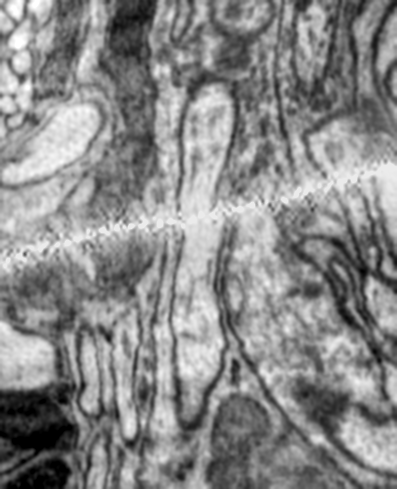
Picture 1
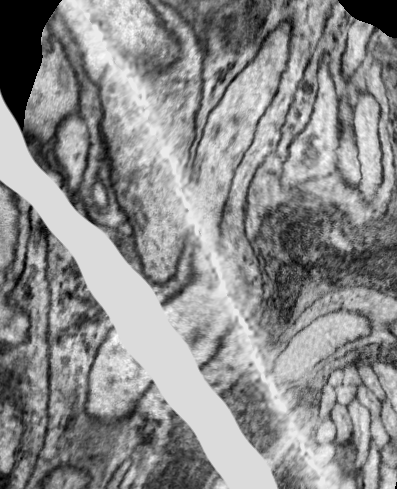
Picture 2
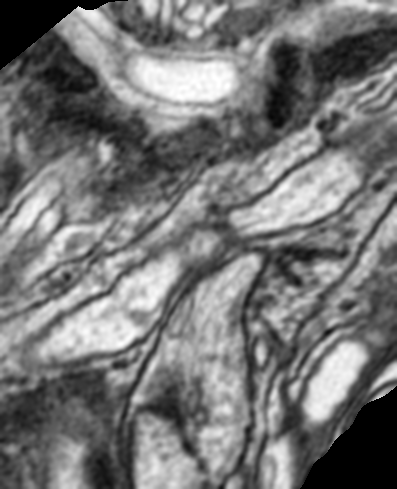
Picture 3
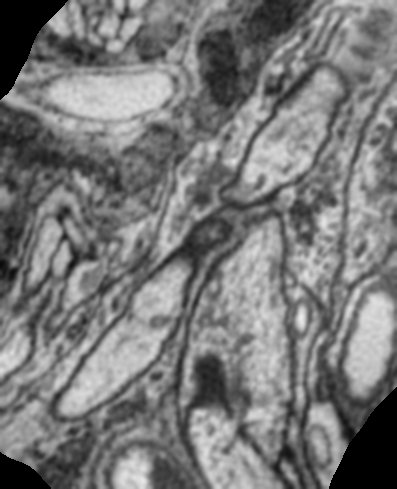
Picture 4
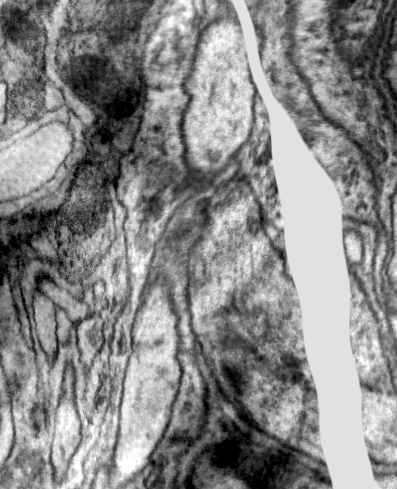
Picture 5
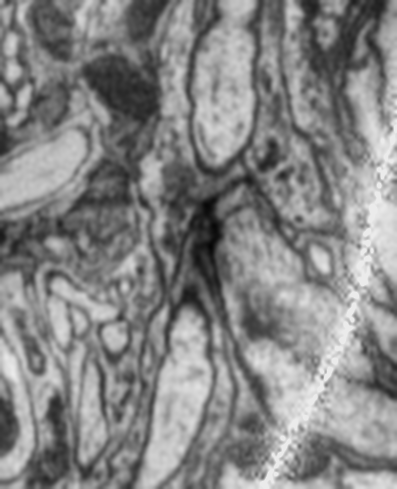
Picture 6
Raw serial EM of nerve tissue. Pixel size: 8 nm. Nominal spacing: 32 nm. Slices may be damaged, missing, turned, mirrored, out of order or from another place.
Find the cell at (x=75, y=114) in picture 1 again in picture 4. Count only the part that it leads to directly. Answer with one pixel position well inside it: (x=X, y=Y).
(x=100, y=98)

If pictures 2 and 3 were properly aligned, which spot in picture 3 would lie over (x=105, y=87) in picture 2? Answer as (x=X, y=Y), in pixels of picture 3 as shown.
(x=237, y=455)

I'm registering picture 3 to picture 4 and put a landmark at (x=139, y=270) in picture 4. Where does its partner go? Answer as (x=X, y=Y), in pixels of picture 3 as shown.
(x=134, y=252)

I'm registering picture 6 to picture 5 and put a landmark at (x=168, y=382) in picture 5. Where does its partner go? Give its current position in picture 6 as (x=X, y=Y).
(x=203, y=381)

